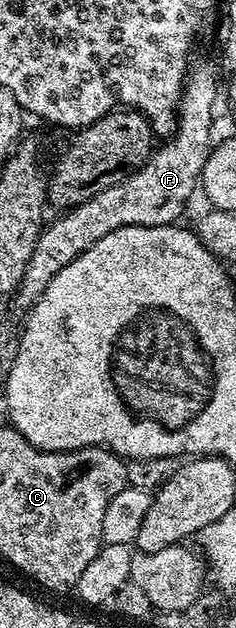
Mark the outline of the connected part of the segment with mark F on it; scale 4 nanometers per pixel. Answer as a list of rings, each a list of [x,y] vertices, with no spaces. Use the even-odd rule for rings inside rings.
[[[202,62],[187,73],[186,86],[182,89],[182,103],[177,108],[178,127],[169,139],[151,153],[150,159],[140,169],[112,188],[104,188],[87,202],[71,206],[54,223],[47,225],[38,235],[38,243],[22,284],[18,287],[16,306],[29,311],[38,297],[48,288],[50,281],[72,260],[76,260],[96,240],[104,240],[112,232],[125,226],[169,226],[179,221],[186,201],[199,189],[204,160],[208,160],[214,146],[212,124],[216,117],[214,105],[220,102],[217,65]]]

